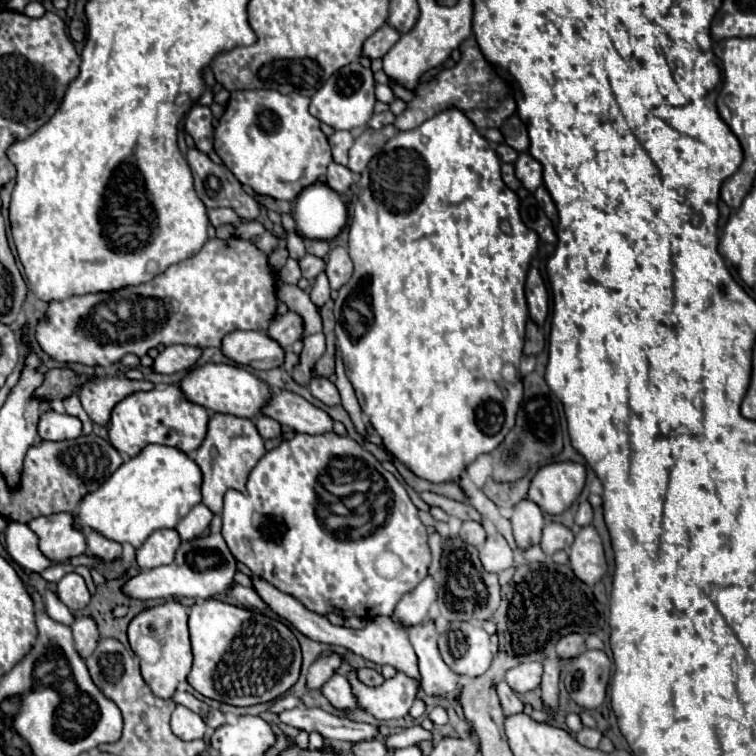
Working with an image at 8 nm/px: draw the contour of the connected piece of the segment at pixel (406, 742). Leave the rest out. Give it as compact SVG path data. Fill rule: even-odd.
M417 725L403 729L400 734L390 736L385 739L384 744L388 748L399 749L415 745L424 740L431 741L432 733Z

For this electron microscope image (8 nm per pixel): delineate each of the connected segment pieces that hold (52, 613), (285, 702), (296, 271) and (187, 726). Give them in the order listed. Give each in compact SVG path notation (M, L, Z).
M47 589L47 591L45 591L45 605L47 605L47 613L49 613L49 617L53 617L55 621L65 623L65 625L71 625L71 623L75 621L73 615L71 615L71 611L59 601L53 589Z
M283 695L283 697L279 697L279 699L273 703L273 707L271 707L269 711L281 713L281 711L285 711L285 709L295 709L295 707L301 705L301 703L303 703L301 697L295 697L295 695Z
M287 259L285 267L281 269L281 277L283 277L283 281L289 283L289 285L295 285L295 283L301 279L301 269L299 269L299 265L297 265L295 259Z
M177 705L175 711L173 711L173 715L171 715L171 729L173 729L173 733L179 739L193 741L193 739L203 739L207 725L191 709L185 709L185 707Z

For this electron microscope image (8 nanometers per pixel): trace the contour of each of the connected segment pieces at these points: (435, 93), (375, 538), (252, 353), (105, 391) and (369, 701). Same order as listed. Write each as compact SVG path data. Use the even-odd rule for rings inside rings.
M469 37L467 41L463 41L461 47L469 47L471 51L463 51L463 57L455 67L441 71L437 79L433 79L431 83L421 83L415 89L417 97L411 101L411 109L407 109L405 115L397 117L397 123L395 123L397 129L401 131L415 129L427 119L453 107L457 107L477 127L477 131L499 127L507 117L515 113L515 99L513 99L511 87L503 79L499 79L493 67L485 61L475 37Z
M333 431L321 435L295 433L293 439L267 451L249 473L245 493L227 491L221 517L223 539L237 561L247 565L255 577L269 581L321 615L331 611L343 619L349 615L363 619L391 615L399 599L427 577L431 563L425 525L419 521L419 511L403 485L357 441ZM329 465L345 465L345 483L367 479L371 481L367 493L383 495L385 515L373 531L365 527L363 533L359 529L357 537L337 539L317 521L315 485ZM257 517L261 519L259 525ZM383 551L393 551L401 559L403 569L397 577L389 579L377 573L375 559Z
M233 331L227 333L221 341L221 353L253 369L273 369L283 363L283 349L269 339L265 333L257 331Z
M91 377L79 385L79 399L87 415L99 423L107 425L111 409L123 401L127 395L137 391L151 391L151 381L133 381L127 377Z
M355 671L349 673L347 679L353 685L353 693L357 693L359 707L373 713L377 719L405 717L421 687L419 679L413 679L405 673L397 673L379 687L367 687L359 683Z

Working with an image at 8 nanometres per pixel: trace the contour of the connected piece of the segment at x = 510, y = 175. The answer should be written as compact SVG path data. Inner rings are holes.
M503 163L503 165L501 165L501 177L503 177L503 183L505 183L509 189L517 191L517 189L521 187L521 183L519 183L519 181L517 181L517 177L515 177L513 165L507 165L507 163Z

